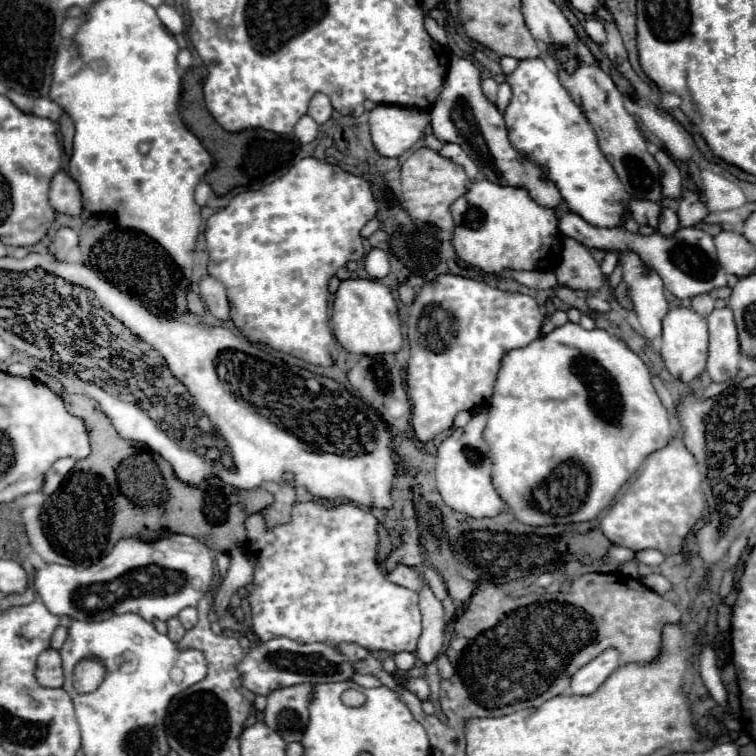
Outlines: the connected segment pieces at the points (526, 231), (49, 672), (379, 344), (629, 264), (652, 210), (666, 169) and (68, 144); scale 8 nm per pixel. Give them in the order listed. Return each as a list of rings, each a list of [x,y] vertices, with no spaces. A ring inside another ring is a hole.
[[[490,180],[472,182],[470,190],[452,204],[452,216],[456,222],[454,230],[454,250],[456,254],[472,266],[482,268],[490,274],[500,274],[506,268],[512,270],[554,270],[560,262],[562,238],[558,232],[558,212],[538,206],[524,188],[508,188],[492,184]]]
[[[48,648],[38,656],[36,678],[46,688],[60,688],[62,686],[64,674],[62,674],[62,660],[60,660],[58,650]]]
[[[344,280],[336,292],[332,328],[340,346],[352,354],[388,354],[404,346],[402,324],[392,292],[376,280]]]
[[[622,252],[620,258],[624,266],[624,282],[630,290],[642,334],[646,340],[654,340],[662,334],[662,318],[668,312],[662,280],[654,272],[648,272],[634,252]]]
[[[632,200],[628,204],[628,212],[636,222],[644,222],[652,228],[658,226],[658,216],[660,216],[660,206],[650,202],[650,200]]]
[[[656,152],[654,158],[658,160],[660,172],[662,172],[662,194],[666,198],[678,200],[682,194],[682,174],[674,160],[666,152]]]
[[[64,114],[62,120],[60,120],[60,132],[64,136],[64,148],[66,148],[66,154],[72,154],[72,136],[74,136],[74,124],[72,120]]]

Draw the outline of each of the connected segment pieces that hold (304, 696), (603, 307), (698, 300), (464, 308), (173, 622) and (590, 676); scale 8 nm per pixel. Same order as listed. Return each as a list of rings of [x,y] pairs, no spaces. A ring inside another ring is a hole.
[[[296,684],[274,690],[268,696],[264,722],[286,742],[300,742],[308,724],[308,700],[312,684]]]
[[[588,296],[588,308],[594,310],[594,312],[610,312],[612,306],[608,300],[604,300],[602,296]]]
[[[698,294],[692,298],[692,308],[702,314],[702,316],[708,316],[712,310],[714,310],[714,300],[710,294]]]
[[[440,274],[436,280],[420,288],[408,316],[408,396],[412,400],[412,428],[420,442],[430,442],[444,430],[452,428],[452,420],[462,410],[488,402],[494,380],[506,352],[524,348],[542,334],[562,326],[568,316],[554,312],[550,318],[530,300],[514,300],[486,282]],[[510,300],[506,308],[502,302]]]
[[[170,618],[166,624],[168,624],[168,636],[170,636],[170,640],[172,640],[172,642],[180,642],[180,638],[182,638],[184,632],[186,632],[184,626],[180,624],[180,620],[178,620],[178,618]]]
[[[608,648],[604,650],[600,656],[596,656],[590,664],[582,666],[574,678],[572,678],[572,686],[570,692],[572,694],[592,694],[600,688],[600,684],[620,666],[620,656],[616,648]]]

